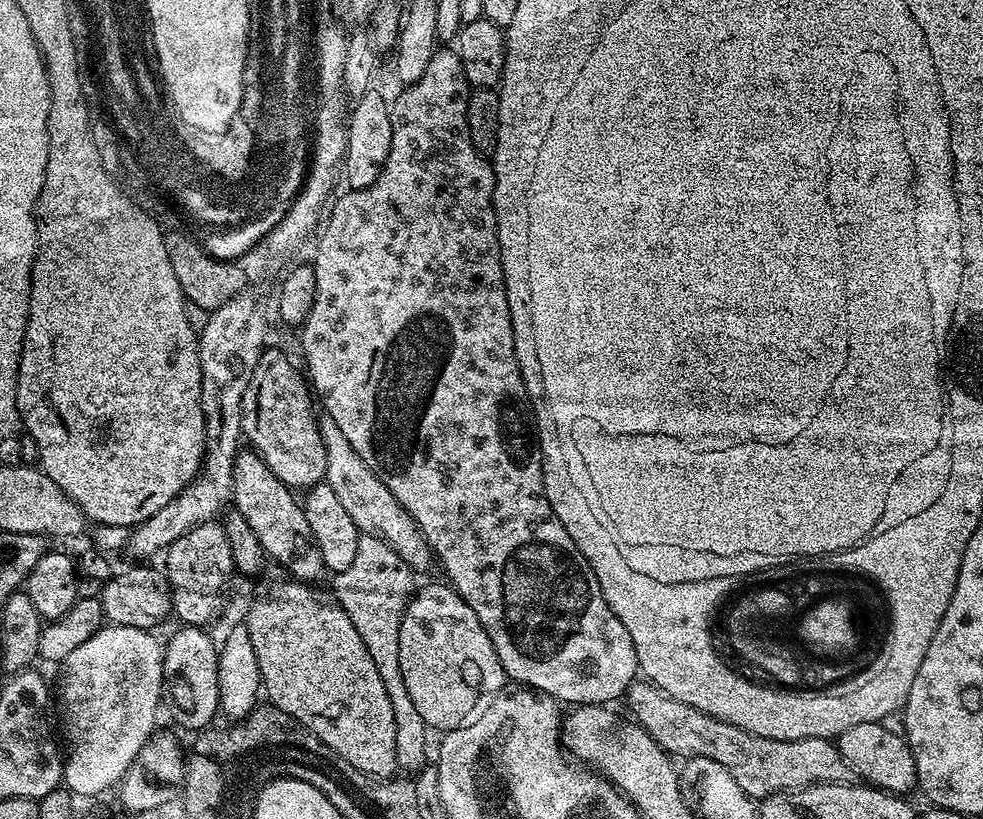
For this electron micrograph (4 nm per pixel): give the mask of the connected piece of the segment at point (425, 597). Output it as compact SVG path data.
M441 582L428 584L419 592L420 589L409 599L398 630L398 666L402 670L402 679L406 681L406 691L410 693L418 714L422 714L424 725L432 730L437 728L440 734L453 732L473 719L474 713L485 701L505 691L504 667L486 630L482 630L482 622L478 622L478 614L466 606L455 588Z

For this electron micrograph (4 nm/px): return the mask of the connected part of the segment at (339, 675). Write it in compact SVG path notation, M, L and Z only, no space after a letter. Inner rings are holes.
M283 578L284 580L272 580L256 597L252 600L252 609L248 612L248 617L242 620L242 627L250 634L250 646L254 646L254 654L258 657L258 670L260 671L260 683L262 692L267 703L278 706L278 710L286 710L306 730L310 730L324 744L329 753L333 752L336 756L344 759L343 763L347 766L356 768L357 773L365 772L373 778L391 777L392 771L397 771L396 747L394 746L394 710L390 706L390 698L386 695L386 686L382 686L382 678L378 674L374 661L370 658L366 646L362 643L362 638L358 638L358 630L354 630L354 622L346 618L346 614L340 609L335 599L323 596L320 592L315 592L311 583L299 578Z

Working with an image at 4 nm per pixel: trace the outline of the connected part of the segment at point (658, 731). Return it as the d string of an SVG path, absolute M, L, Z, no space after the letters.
M647 678L632 681L626 693L627 711L631 719L658 742L673 758L712 758L730 770L731 777L750 796L759 802L775 792L797 792L811 784L842 784L853 779L852 767L842 758L839 747L826 738L775 740L762 738L742 730L725 720L706 715L686 702L678 702Z

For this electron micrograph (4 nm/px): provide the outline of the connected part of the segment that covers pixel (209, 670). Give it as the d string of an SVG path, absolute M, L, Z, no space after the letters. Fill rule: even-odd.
M180 626L169 638L164 649L164 690L163 703L172 711L172 716L188 728L204 730L213 723L220 712L220 691L218 690L217 641L207 636L200 626Z

